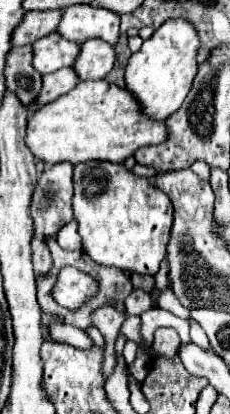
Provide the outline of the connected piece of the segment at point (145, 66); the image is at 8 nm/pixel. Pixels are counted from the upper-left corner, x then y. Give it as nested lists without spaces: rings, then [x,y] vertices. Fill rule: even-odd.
[[[167,20],[155,34],[143,42],[139,52],[131,54],[125,66],[125,88],[135,96],[141,112],[155,122],[167,120],[177,112],[191,90],[193,78],[197,74],[195,52],[199,48],[199,38],[193,26],[185,20]]]

